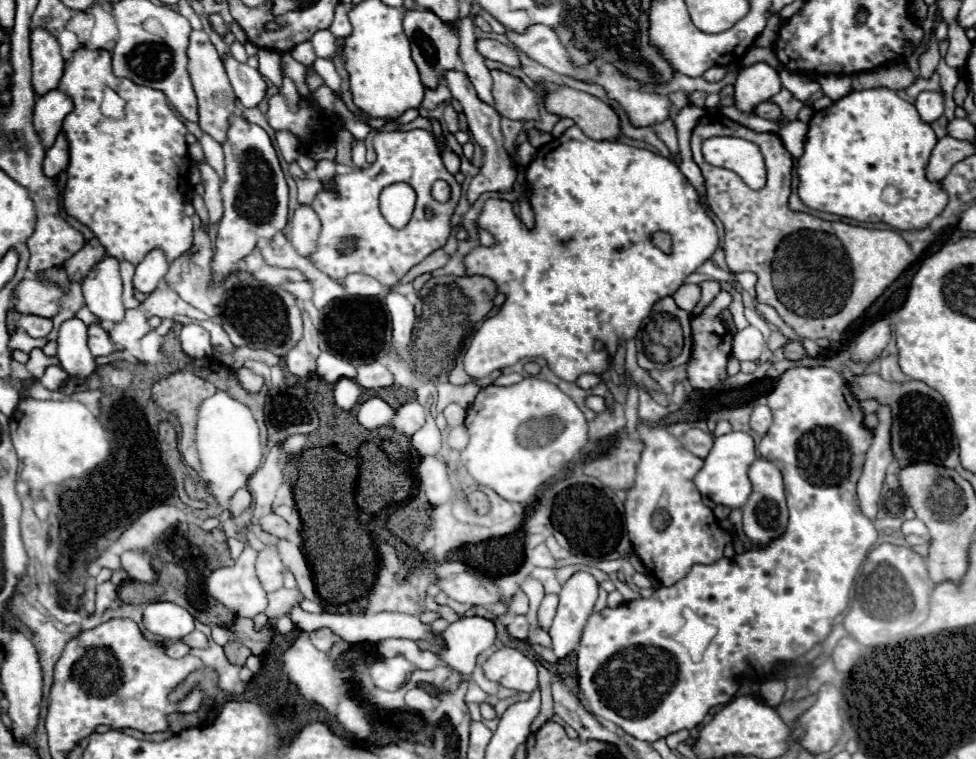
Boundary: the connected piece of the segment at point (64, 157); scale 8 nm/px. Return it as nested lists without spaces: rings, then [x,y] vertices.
[[[60,133],[54,141],[54,145],[46,151],[44,157],[44,173],[48,177],[56,177],[60,171],[68,167],[68,139],[64,133]]]

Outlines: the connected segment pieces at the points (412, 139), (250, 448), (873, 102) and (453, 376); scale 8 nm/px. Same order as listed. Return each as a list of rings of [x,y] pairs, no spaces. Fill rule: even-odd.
[[[426,129],[414,131],[380,131],[374,137],[374,149],[378,159],[366,169],[358,169],[346,175],[336,175],[338,193],[322,189],[316,195],[312,209],[322,221],[322,231],[318,239],[316,255],[310,255],[310,261],[328,277],[344,279],[350,273],[364,273],[378,279],[384,287],[396,285],[410,267],[418,265],[432,251],[440,249],[450,235],[450,217],[460,199],[460,185],[454,175],[442,163],[434,135]],[[444,179],[450,183],[450,201],[436,201],[430,191],[434,181]],[[392,183],[408,183],[416,191],[416,209],[410,223],[404,229],[394,229],[382,217],[378,207],[378,195],[382,187]],[[424,207],[434,211],[432,219],[424,217]],[[320,247],[386,247],[386,253],[320,253]]]
[[[216,391],[210,399],[206,399],[200,405],[196,445],[202,463],[200,479],[202,483],[210,483],[208,491],[218,501],[228,501],[240,487],[246,487],[248,477],[260,467],[264,453],[258,423],[252,411],[242,401],[230,397],[228,391]]]
[[[864,89],[852,91],[846,97],[832,103],[828,109],[816,111],[808,123],[808,133],[804,141],[804,153],[798,159],[798,195],[804,205],[816,211],[834,213],[840,217],[850,217],[856,221],[872,221],[872,223],[888,223],[894,229],[924,229],[930,225],[934,217],[942,213],[948,203],[944,189],[932,187],[928,179],[924,179],[924,163],[928,163],[928,155],[936,145],[936,135],[932,127],[920,123],[920,115],[916,115],[916,107],[902,97],[898,97],[890,89]],[[886,187],[894,187],[898,191],[898,201],[892,203],[892,195],[882,195]]]
[[[458,363],[454,369],[452,369],[452,373],[450,373],[450,383],[452,385],[466,385],[466,383],[470,383],[472,381],[472,377],[468,377],[468,373],[464,371],[464,367]]]

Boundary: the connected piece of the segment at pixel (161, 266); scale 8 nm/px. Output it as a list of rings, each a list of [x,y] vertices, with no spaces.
[[[152,249],[152,251],[144,257],[144,261],[136,265],[134,287],[136,287],[138,291],[146,293],[146,295],[152,293],[152,291],[158,287],[160,279],[166,275],[168,267],[170,267],[170,263],[168,263],[164,251]]]

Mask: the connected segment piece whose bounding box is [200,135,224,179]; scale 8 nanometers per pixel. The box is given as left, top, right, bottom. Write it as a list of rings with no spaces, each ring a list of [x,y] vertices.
[[[204,135],[200,139],[204,155],[206,155],[206,163],[224,179],[224,153],[222,153],[222,145],[216,143],[210,135]]]

